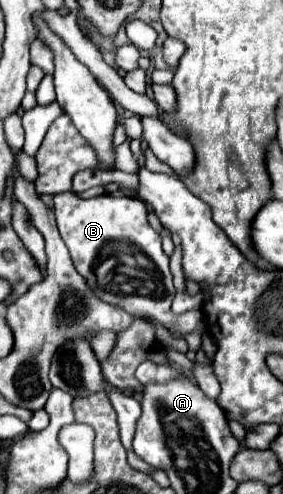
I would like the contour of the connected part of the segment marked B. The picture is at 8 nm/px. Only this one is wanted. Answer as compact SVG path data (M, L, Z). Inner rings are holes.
M64 192L54 196L54 212L60 236L70 250L78 274L86 278L86 284L100 300L120 306L132 316L156 318L166 328L178 326L182 336L202 328L204 316L200 310L180 316L174 316L170 310L176 290L168 256L162 252L160 236L148 224L148 210L140 198L102 194L84 200L72 192Z

